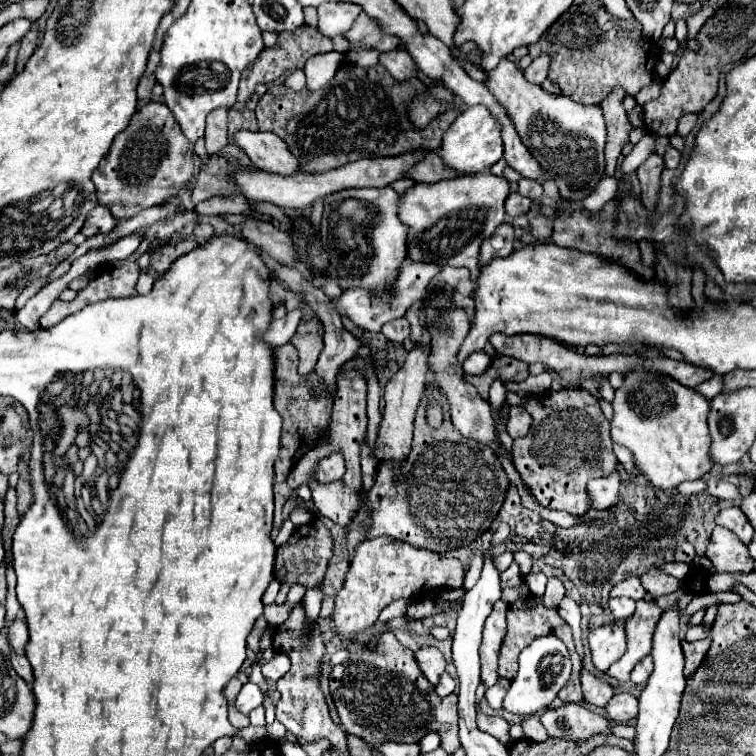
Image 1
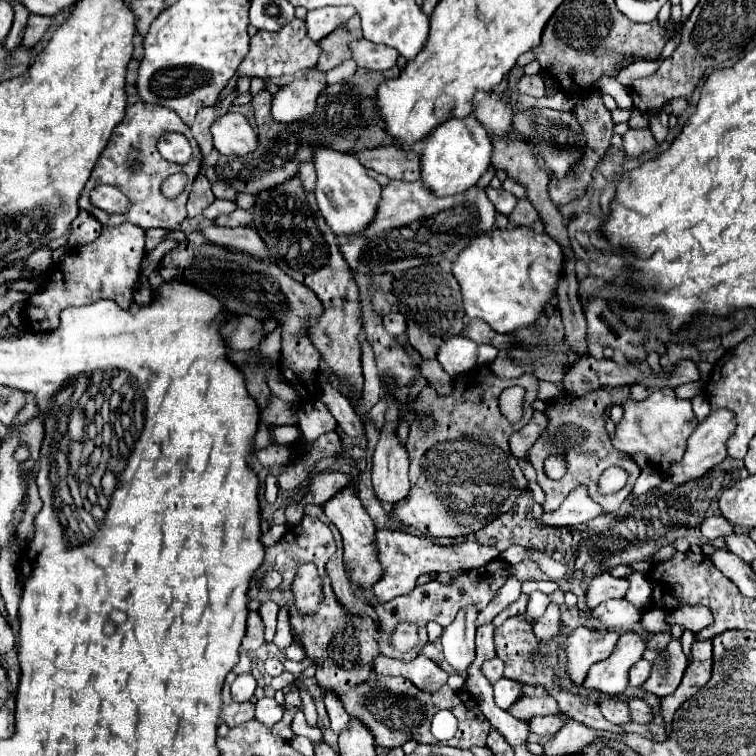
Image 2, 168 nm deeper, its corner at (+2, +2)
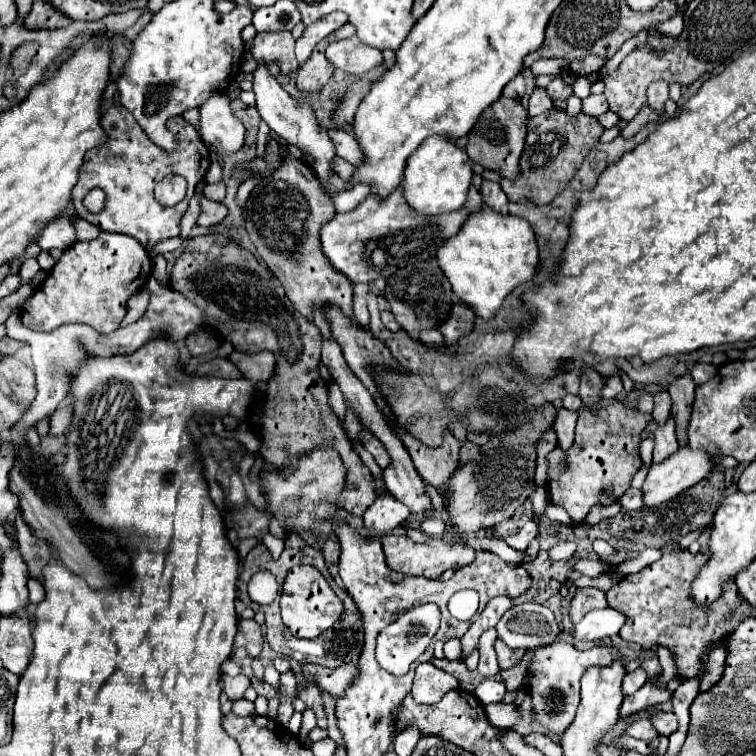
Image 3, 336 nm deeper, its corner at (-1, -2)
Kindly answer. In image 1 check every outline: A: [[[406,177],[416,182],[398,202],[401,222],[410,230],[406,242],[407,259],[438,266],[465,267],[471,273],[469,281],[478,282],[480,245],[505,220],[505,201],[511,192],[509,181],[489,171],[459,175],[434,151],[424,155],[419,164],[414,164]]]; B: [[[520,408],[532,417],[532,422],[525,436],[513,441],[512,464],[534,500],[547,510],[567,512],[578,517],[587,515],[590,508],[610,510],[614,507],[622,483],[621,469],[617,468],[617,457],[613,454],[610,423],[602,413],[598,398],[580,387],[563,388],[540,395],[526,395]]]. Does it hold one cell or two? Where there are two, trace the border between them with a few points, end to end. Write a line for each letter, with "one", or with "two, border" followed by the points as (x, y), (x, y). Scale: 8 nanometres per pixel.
A: two, border (458, 175), (432, 183), (416, 183)
B: two, border (617, 469), (606, 476), (593, 478), (586, 485), (591, 507)

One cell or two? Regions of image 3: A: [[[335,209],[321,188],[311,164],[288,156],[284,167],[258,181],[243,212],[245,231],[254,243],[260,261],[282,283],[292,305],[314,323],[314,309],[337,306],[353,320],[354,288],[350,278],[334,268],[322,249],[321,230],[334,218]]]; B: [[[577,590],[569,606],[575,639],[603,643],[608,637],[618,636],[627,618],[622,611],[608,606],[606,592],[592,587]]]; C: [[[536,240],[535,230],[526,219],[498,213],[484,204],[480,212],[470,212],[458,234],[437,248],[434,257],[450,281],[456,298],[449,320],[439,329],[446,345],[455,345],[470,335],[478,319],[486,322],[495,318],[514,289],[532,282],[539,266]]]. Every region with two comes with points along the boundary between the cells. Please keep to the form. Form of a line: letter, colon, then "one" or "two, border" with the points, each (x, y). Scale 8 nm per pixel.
A: one
B: two, border (607, 606), (590, 610), (574, 624)
C: two, border (456, 300), (458, 299), (463, 302), (478, 318)

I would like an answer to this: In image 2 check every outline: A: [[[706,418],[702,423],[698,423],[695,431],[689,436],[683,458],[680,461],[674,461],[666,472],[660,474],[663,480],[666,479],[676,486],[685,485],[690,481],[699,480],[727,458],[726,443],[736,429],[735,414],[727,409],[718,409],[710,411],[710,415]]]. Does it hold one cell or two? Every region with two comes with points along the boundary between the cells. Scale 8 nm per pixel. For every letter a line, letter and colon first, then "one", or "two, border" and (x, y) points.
A: one

